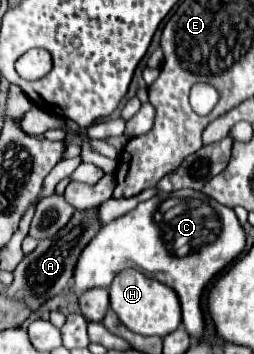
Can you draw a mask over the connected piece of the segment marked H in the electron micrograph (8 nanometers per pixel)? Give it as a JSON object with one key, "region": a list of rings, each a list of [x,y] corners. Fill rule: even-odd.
{"region":[[[133,268],[117,274],[113,284],[109,286],[109,302],[119,320],[131,332],[141,336],[167,336],[181,324],[181,306],[177,294],[169,286],[147,278]]]}

